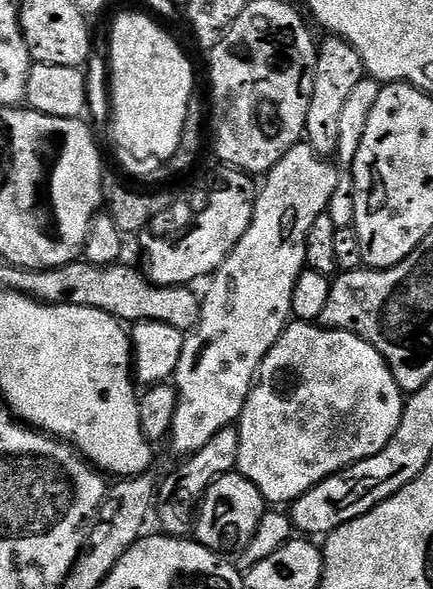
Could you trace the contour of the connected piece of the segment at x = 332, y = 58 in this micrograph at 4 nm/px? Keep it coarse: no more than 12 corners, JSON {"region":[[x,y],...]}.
{"region":[[336,37],[320,40],[305,126],[315,154],[336,156],[343,104],[367,72]]}

